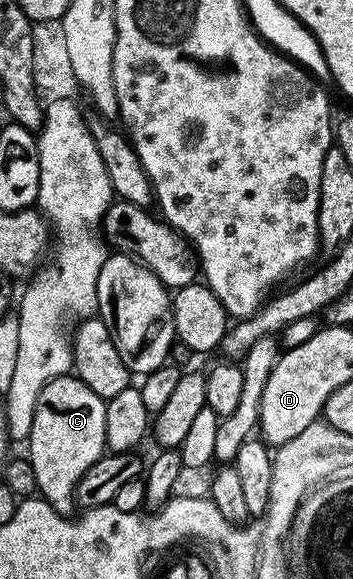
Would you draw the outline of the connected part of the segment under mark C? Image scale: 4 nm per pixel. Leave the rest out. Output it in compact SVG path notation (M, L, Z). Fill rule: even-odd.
M65 376L50 380L46 388L42 388L42 396L38 396L38 404L34 408L34 424L26 443L27 461L32 464L36 477L36 489L58 513L71 515L74 510L76 485L78 480L106 452L106 402L99 398L81 378Z

